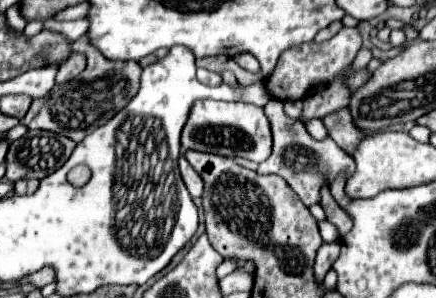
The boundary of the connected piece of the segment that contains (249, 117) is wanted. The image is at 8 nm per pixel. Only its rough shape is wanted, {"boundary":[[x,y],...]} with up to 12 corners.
{"boundary":[[195,101],[181,155],[261,163],[271,127],[261,107]]}

